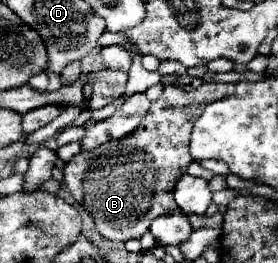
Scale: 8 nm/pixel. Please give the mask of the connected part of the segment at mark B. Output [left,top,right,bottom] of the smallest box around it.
[64,80,234,242]

